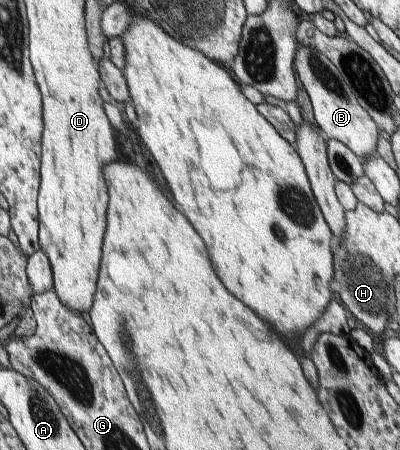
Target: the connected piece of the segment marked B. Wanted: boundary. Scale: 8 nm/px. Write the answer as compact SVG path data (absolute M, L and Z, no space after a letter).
M299 45L295 53L293 64L299 84L303 85L306 93L308 93L315 119L326 140L335 139L344 142L344 145L349 147L361 159L362 163L369 155L376 153L378 136L381 134L379 127L374 123L373 117L370 117L370 114L360 105L359 96L354 86L343 76L336 64L317 49L309 49L309 47L302 45Z

